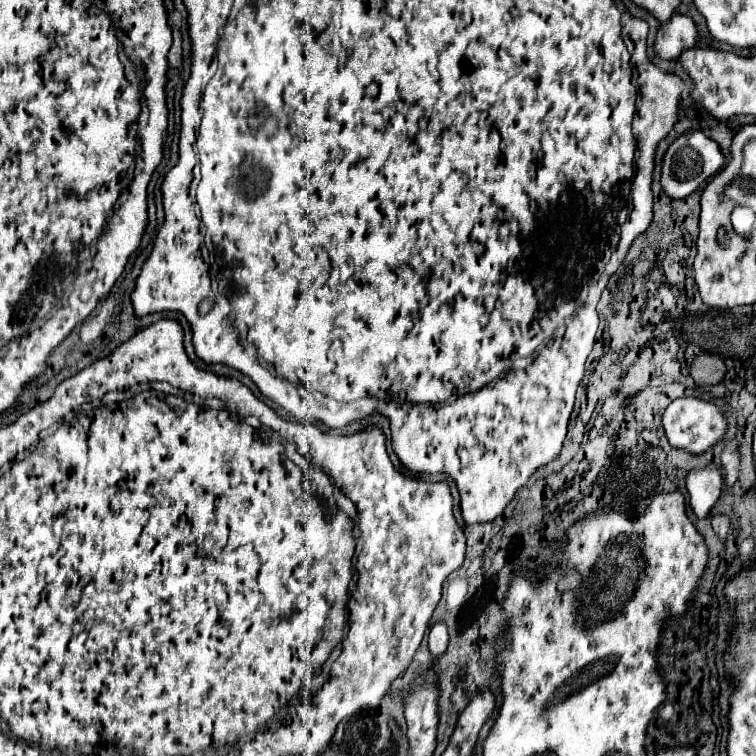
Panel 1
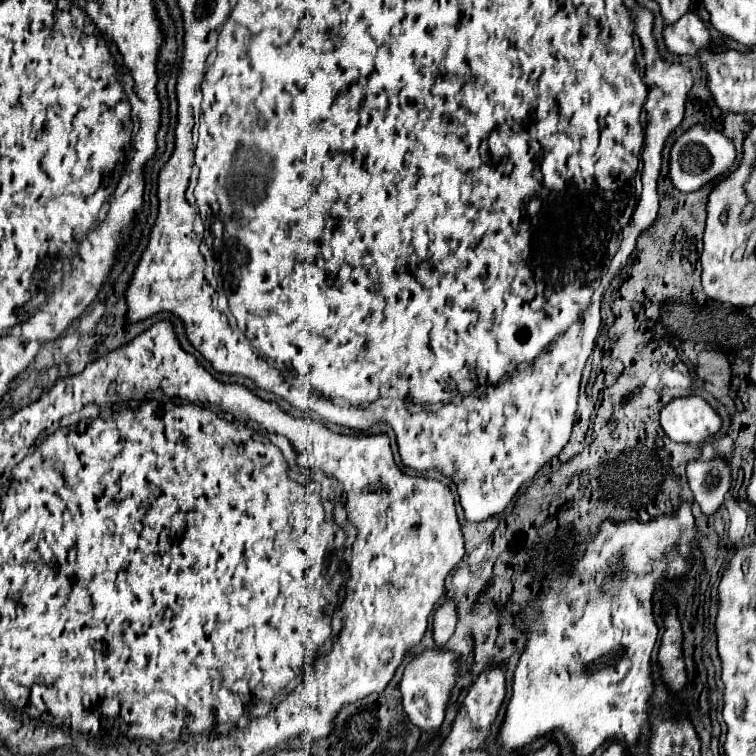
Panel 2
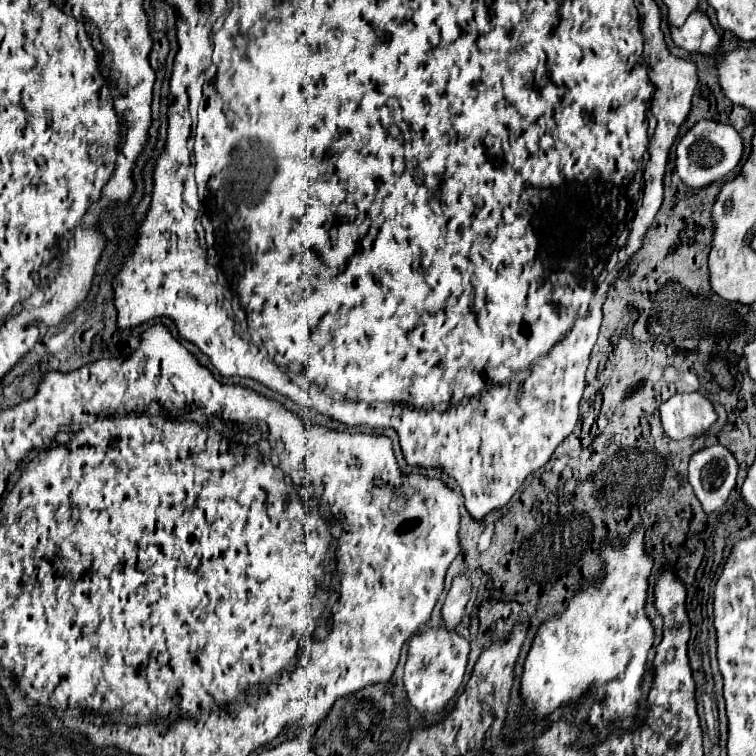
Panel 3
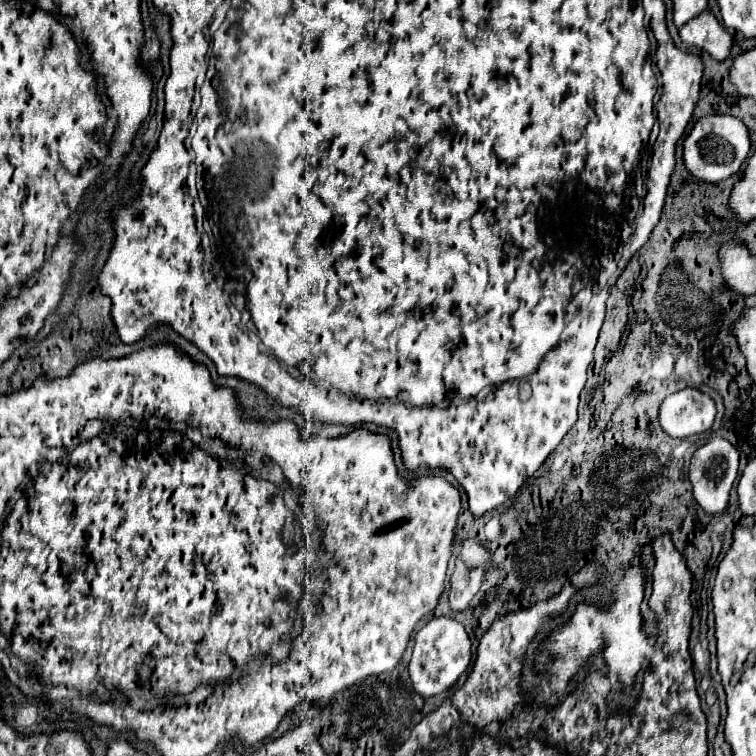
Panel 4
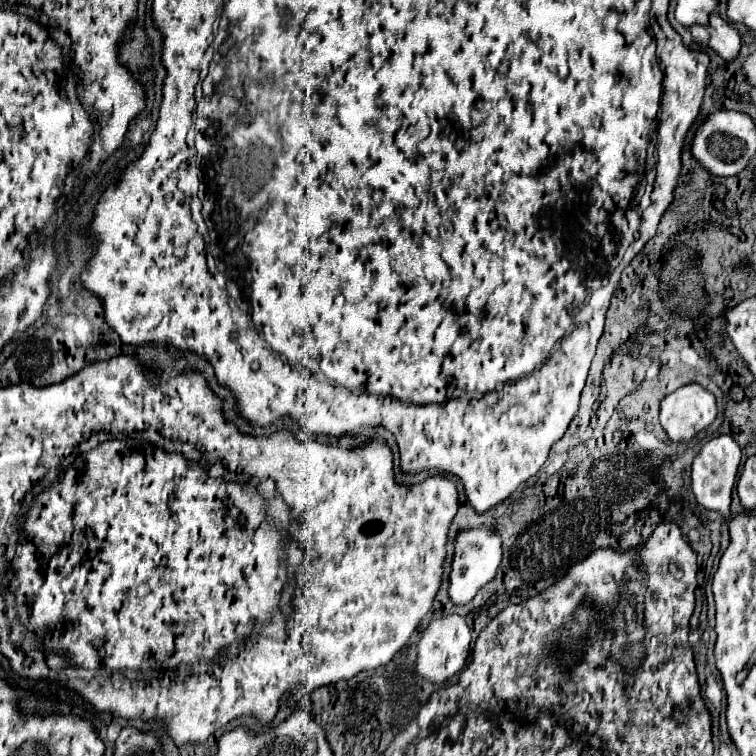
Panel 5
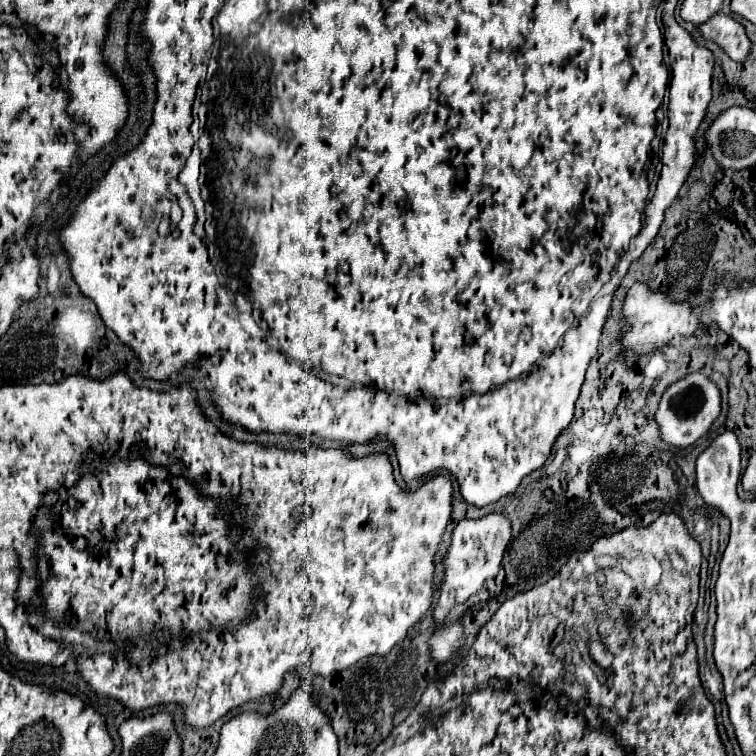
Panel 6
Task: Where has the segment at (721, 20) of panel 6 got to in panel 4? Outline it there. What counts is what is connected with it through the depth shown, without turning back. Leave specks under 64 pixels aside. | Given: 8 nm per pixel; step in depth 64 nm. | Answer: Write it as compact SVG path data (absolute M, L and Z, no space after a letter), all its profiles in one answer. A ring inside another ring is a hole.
M708 10L698 18L692 18L688 24L684 24L680 28L680 36L684 44L702 48L710 52L710 56L716 60L726 60L734 44L732 34Z

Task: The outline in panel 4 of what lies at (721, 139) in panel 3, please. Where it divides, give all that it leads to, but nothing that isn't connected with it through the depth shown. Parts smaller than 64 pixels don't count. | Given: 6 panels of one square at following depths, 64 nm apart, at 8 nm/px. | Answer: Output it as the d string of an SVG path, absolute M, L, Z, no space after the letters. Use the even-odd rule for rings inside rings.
M712 114L700 118L684 142L684 162L692 176L704 182L720 182L740 170L752 148L746 124L732 114Z

